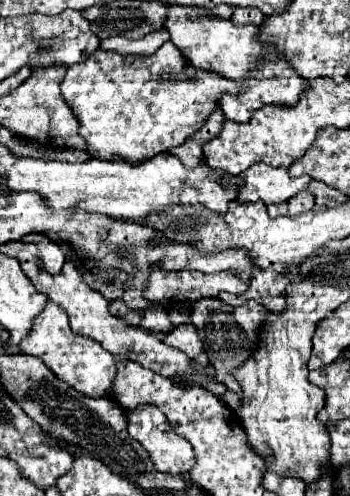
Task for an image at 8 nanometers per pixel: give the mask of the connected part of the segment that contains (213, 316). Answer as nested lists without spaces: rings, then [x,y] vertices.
[[[200,299],[194,303],[190,313],[190,319],[198,329],[198,337],[204,343],[210,365],[216,369],[216,381],[222,381],[229,390],[239,396],[240,401],[242,390],[230,371],[240,363],[244,363],[252,353],[234,353],[234,351],[252,351],[252,347],[258,343],[258,333],[260,333],[258,327],[262,325],[264,315],[268,315],[268,311],[256,301],[248,301],[242,307],[232,307],[220,299]]]

